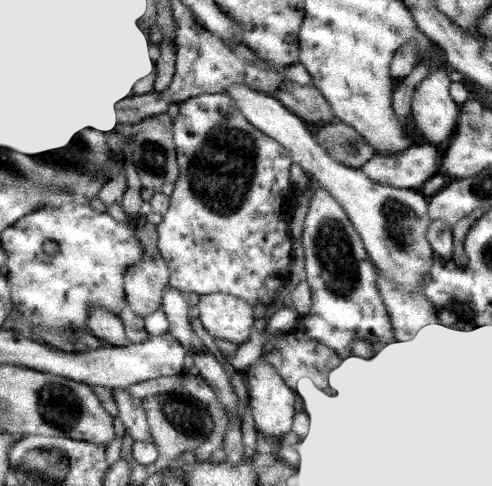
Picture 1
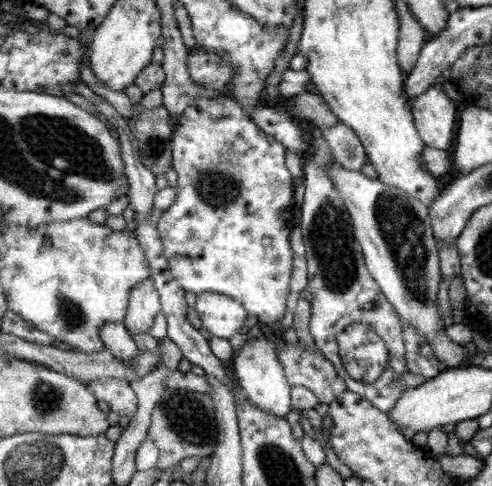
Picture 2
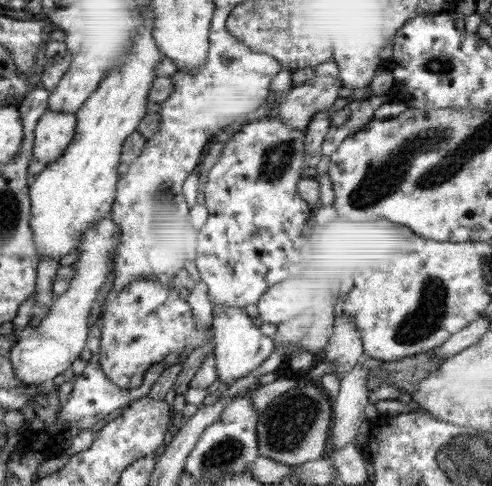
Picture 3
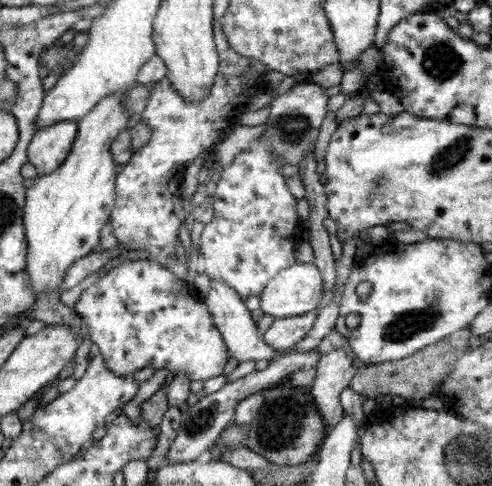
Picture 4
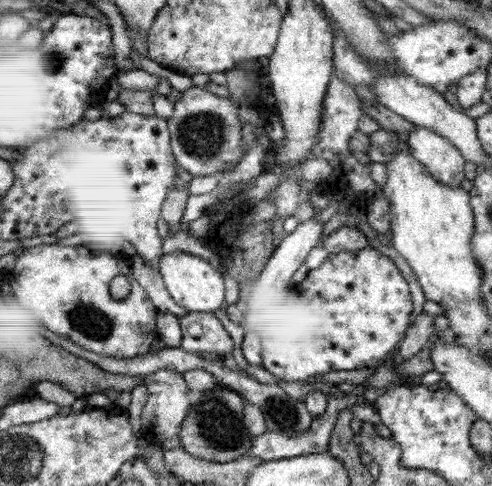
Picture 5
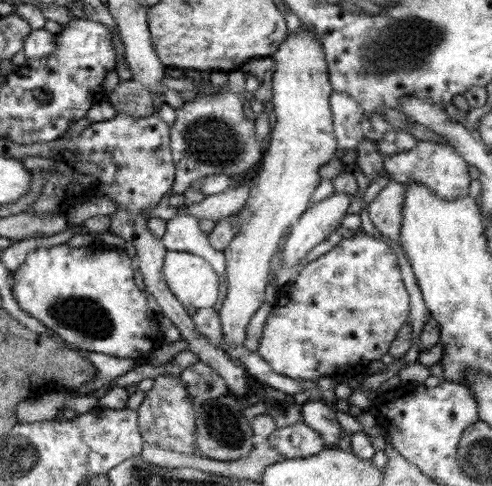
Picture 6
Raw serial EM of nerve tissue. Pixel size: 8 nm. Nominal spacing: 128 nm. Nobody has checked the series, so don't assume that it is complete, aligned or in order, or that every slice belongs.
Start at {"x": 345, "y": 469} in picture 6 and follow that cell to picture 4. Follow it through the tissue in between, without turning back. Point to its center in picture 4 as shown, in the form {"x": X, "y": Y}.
{"x": 221, "y": 484}

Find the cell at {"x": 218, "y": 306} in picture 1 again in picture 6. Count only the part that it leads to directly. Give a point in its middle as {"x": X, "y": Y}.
{"x": 190, "y": 279}

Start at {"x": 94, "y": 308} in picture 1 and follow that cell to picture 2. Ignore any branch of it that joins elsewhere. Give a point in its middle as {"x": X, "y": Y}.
{"x": 115, "y": 337}

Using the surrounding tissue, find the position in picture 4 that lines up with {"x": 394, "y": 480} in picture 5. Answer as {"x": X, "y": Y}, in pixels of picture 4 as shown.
{"x": 97, "y": 480}

